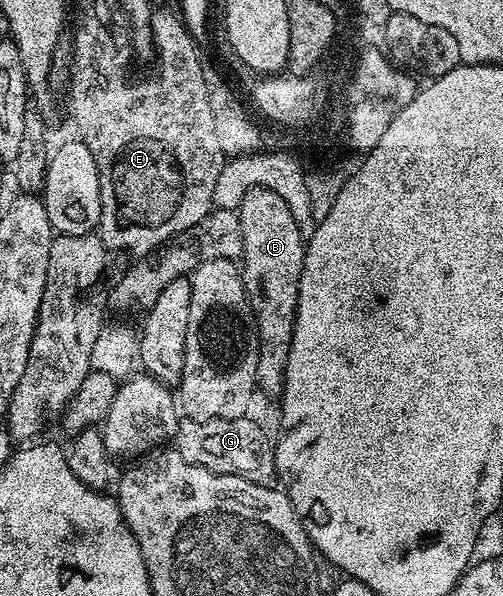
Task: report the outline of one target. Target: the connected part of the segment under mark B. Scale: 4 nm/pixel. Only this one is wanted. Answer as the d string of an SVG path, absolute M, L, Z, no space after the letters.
M254 187L246 191L236 212L243 236L241 277L255 315L259 337L258 364L255 368L257 390L281 396L284 390L286 360L296 322L297 291L304 262L305 240L282 195L269 188Z

